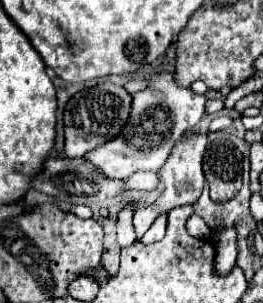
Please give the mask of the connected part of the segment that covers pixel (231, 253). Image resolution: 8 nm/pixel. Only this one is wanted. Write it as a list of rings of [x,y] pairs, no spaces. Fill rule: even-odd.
[[[229,227],[225,233],[215,233],[211,237],[211,241],[215,243],[215,251],[217,251],[215,269],[219,269],[219,273],[227,273],[237,261],[237,231],[235,231],[235,227]]]

